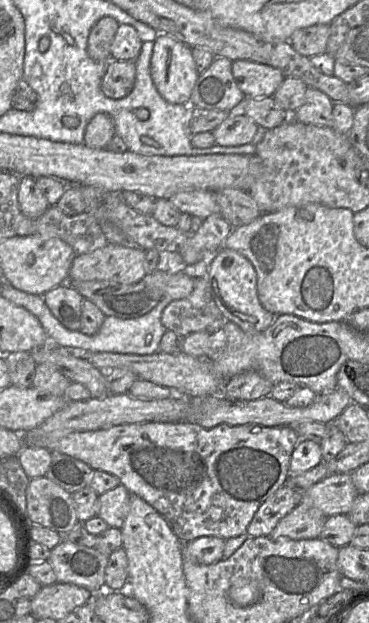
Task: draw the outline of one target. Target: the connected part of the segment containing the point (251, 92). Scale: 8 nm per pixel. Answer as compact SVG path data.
M249 60L233 61L232 74L245 97L256 99L272 97L285 79L279 69Z

